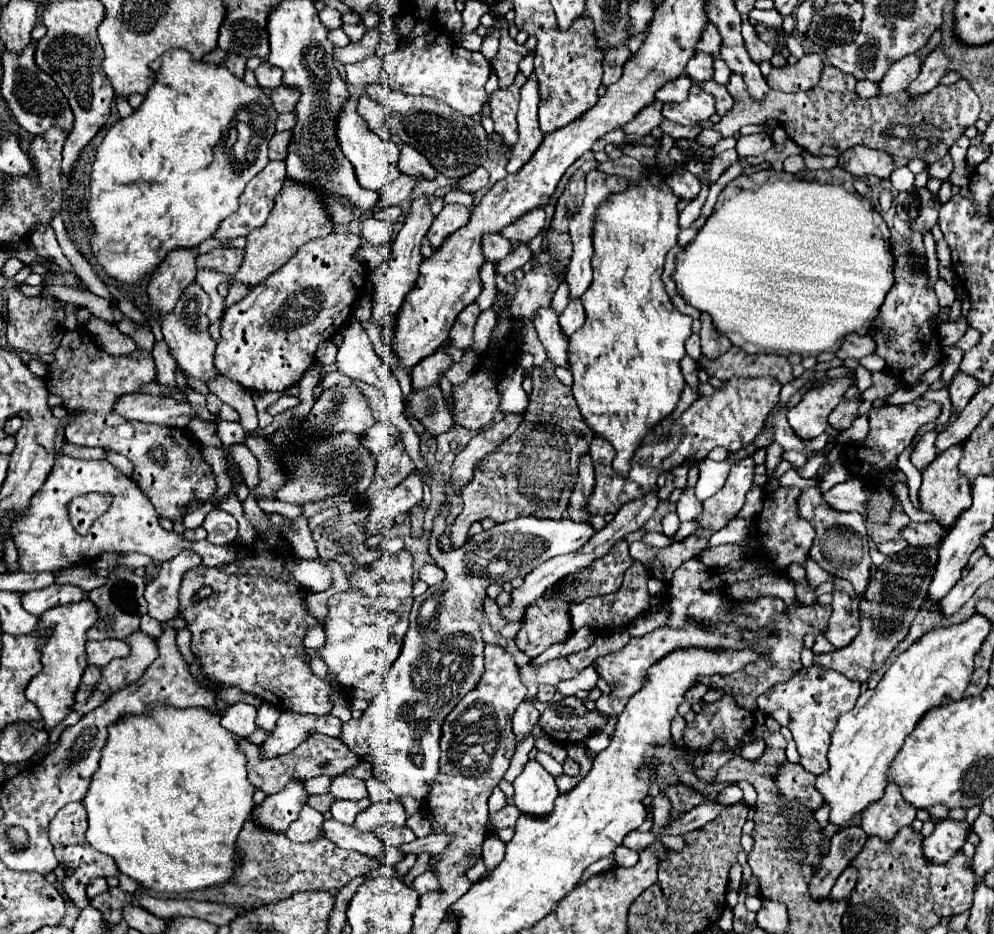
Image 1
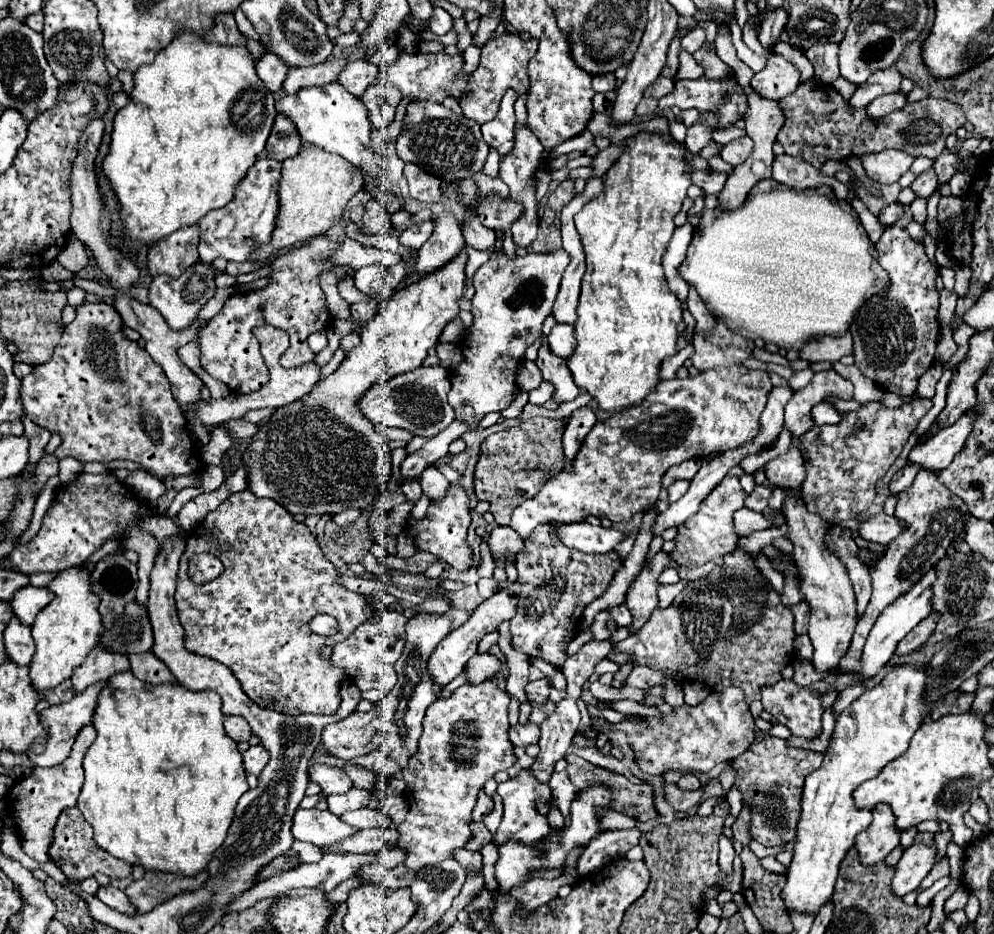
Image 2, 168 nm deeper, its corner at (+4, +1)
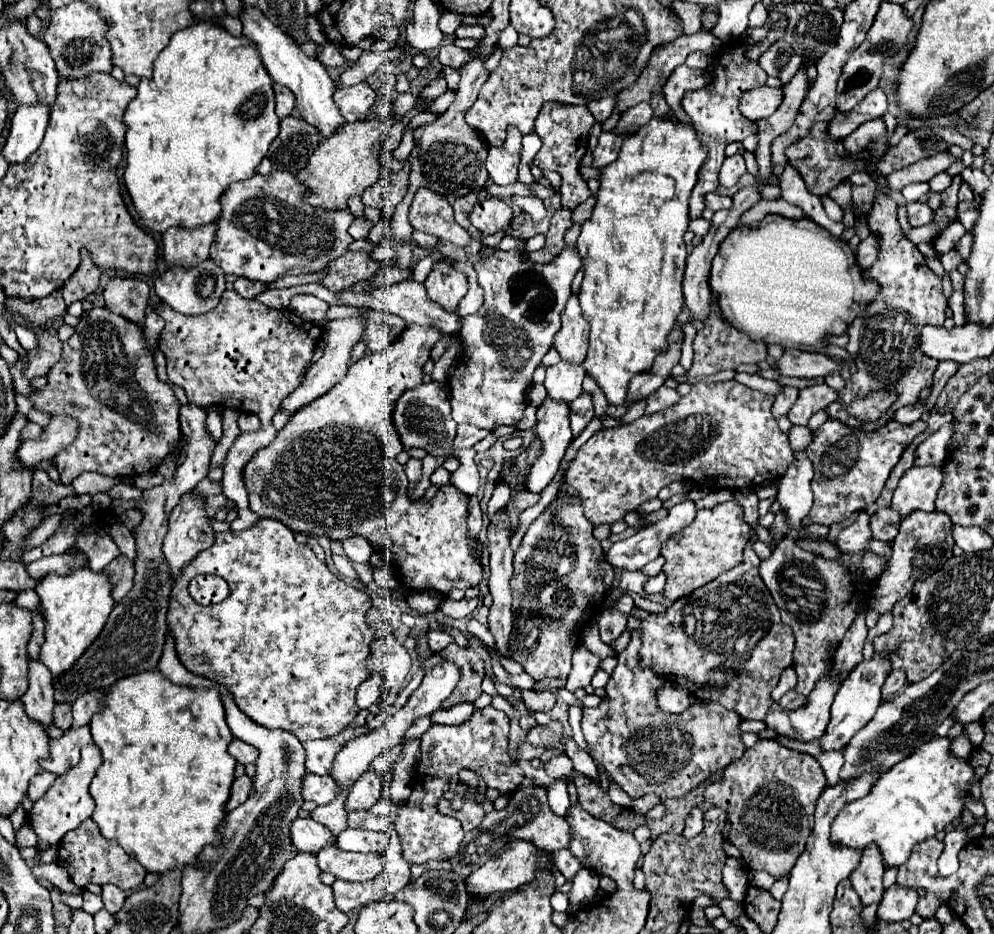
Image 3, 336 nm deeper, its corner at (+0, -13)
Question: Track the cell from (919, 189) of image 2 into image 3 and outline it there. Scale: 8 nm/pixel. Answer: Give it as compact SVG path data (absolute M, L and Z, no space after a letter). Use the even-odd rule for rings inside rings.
M912 202L908 204L908 220L912 226L930 224L934 220L934 210L926 202Z

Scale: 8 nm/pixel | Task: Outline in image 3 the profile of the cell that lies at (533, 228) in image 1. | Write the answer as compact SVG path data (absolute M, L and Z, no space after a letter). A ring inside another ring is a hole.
M486 198L476 202L468 218L484 236L490 236L508 228L508 224L512 222L512 208L504 200Z

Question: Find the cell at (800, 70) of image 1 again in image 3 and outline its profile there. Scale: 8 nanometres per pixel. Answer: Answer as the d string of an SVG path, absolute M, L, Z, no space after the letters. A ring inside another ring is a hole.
M762 86L762 88L754 88L750 92L746 92L742 96L740 102L740 110L746 118L750 120L760 120L770 116L784 100L784 92L782 88L770 88L770 86Z

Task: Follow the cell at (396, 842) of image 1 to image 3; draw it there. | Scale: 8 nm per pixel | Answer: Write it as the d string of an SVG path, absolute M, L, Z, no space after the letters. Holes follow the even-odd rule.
M336 846L322 848L318 856L318 866L322 872L330 872L340 880L348 882L364 882L382 872L382 856L380 854L362 854L362 852L344 852Z

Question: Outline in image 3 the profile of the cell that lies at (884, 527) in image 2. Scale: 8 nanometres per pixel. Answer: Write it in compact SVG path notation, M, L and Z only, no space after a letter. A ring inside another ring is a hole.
M860 514L860 518L844 528L836 540L836 546L840 548L840 552L848 554L848 552L860 552L866 548L866 544L870 544L874 540L872 532L870 532L870 522L866 514Z

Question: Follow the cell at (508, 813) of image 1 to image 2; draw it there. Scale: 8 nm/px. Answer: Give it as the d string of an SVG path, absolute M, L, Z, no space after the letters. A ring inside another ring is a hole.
M480 792L480 794L478 794L478 802L476 802L476 806L474 806L474 812L472 812L472 818L474 818L474 820L482 820L486 814L492 812L492 808L494 808L492 798L490 798L486 792Z

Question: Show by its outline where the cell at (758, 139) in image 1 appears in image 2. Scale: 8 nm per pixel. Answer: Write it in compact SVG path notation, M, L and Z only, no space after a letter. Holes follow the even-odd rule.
M742 136L742 138L736 138L730 144L726 144L722 148L720 156L722 156L724 162L728 162L732 166L738 166L740 162L744 162L748 158L748 154L752 152L752 148L754 148L754 142L750 142L748 136Z

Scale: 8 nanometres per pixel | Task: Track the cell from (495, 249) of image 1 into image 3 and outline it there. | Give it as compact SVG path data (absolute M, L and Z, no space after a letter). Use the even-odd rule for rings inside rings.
M418 188L414 202L410 206L410 224L416 230L428 232L442 240L448 240L456 246L470 244L470 234L456 220L452 206L446 196L430 192L426 188Z

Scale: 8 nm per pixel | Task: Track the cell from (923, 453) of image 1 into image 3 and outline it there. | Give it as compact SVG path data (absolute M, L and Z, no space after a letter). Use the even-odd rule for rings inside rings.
M876 510L870 518L870 528L874 532L874 538L884 542L894 540L900 528L900 520L902 516L898 516L896 510Z

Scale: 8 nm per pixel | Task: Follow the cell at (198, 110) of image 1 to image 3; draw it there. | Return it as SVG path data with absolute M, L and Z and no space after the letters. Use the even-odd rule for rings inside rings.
M196 22L190 28L184 28L176 32L170 38L170 44L158 54L158 60L154 62L154 74L152 78L142 78L138 84L136 98L128 104L124 112L124 124L126 124L126 170L124 170L124 184L132 198L134 210L140 216L140 222L150 232L166 232L170 226L176 228L198 228L204 224L214 224L222 216L222 194L228 190L230 184L238 180L252 178L256 174L256 166L266 156L272 140L278 136L280 118L274 112L274 92L272 92L272 80L266 76L266 68L262 68L262 62L258 60L258 52L254 52L254 44L244 42L246 38L228 34L222 26L210 24L210 22Z

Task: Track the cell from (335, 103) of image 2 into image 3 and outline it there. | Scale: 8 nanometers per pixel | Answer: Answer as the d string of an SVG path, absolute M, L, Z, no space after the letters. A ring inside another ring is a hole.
M242 8L240 20L244 24L244 36L256 44L260 60L262 60L264 68L268 70L270 78L278 84L288 86L294 92L296 110L300 112L302 120L318 130L320 140L326 140L334 132L338 132L346 124L346 120L342 118L338 106L332 100L332 94L336 88L334 88L334 82L330 80L326 68L318 60L310 60L308 56L304 56L304 52L298 50L294 40L290 40L290 36L286 36L278 26L272 26L272 22L266 20L266 16L262 16L262 12L256 12L254 8Z

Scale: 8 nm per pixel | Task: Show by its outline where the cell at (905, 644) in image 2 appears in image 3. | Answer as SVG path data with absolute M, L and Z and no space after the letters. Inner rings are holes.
M902 670L890 672L890 676L886 678L886 684L882 686L882 698L888 698L890 694L898 694L904 686L906 686L906 674Z

